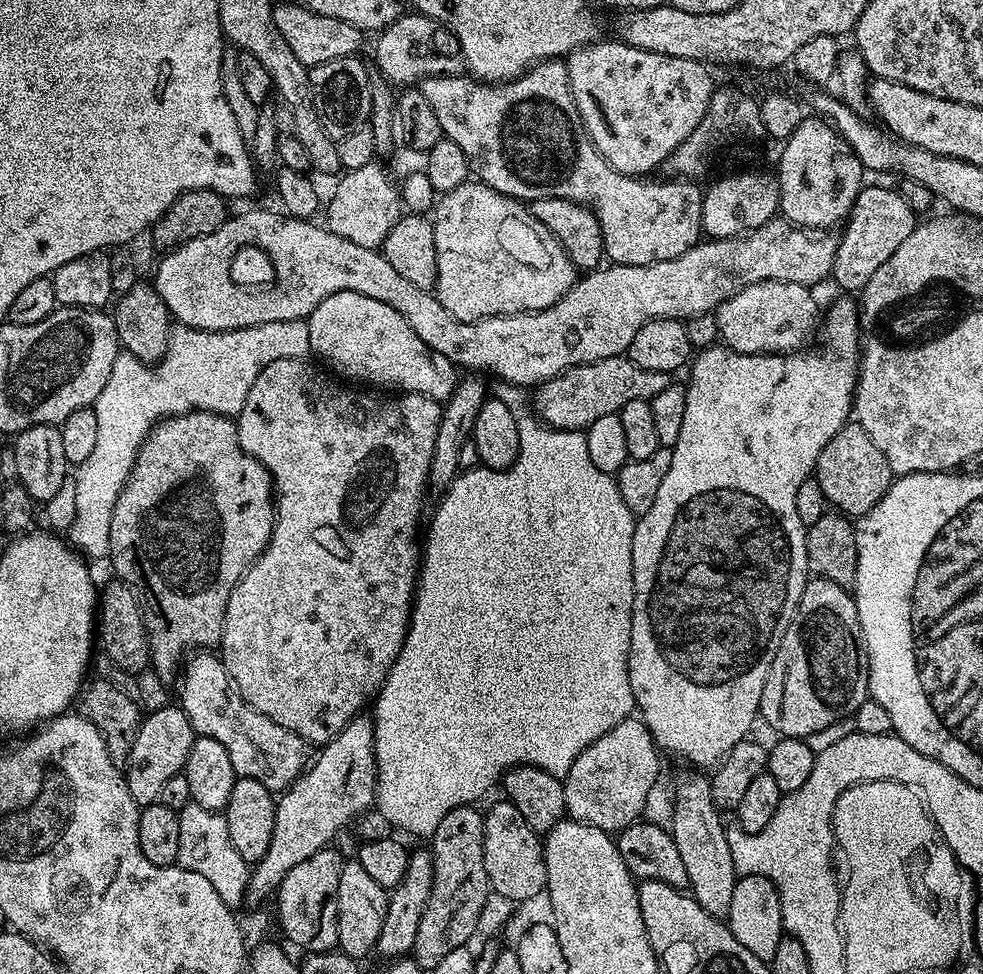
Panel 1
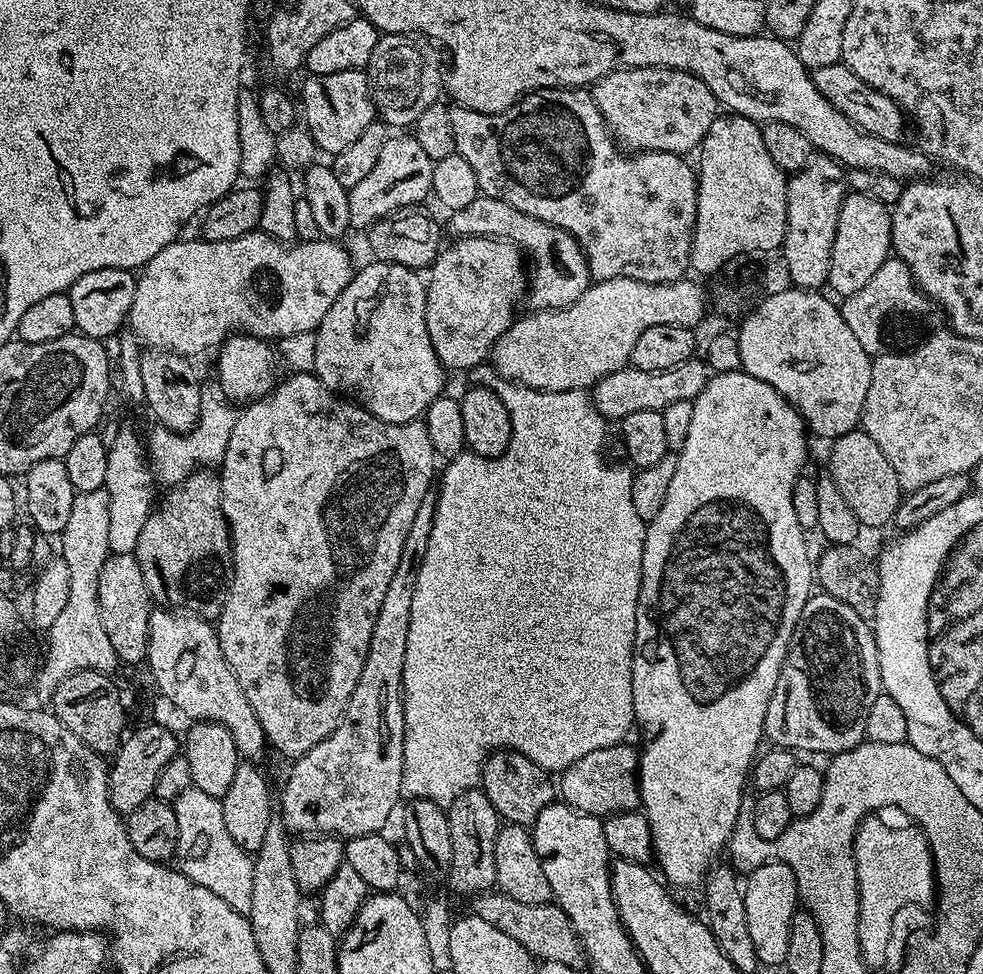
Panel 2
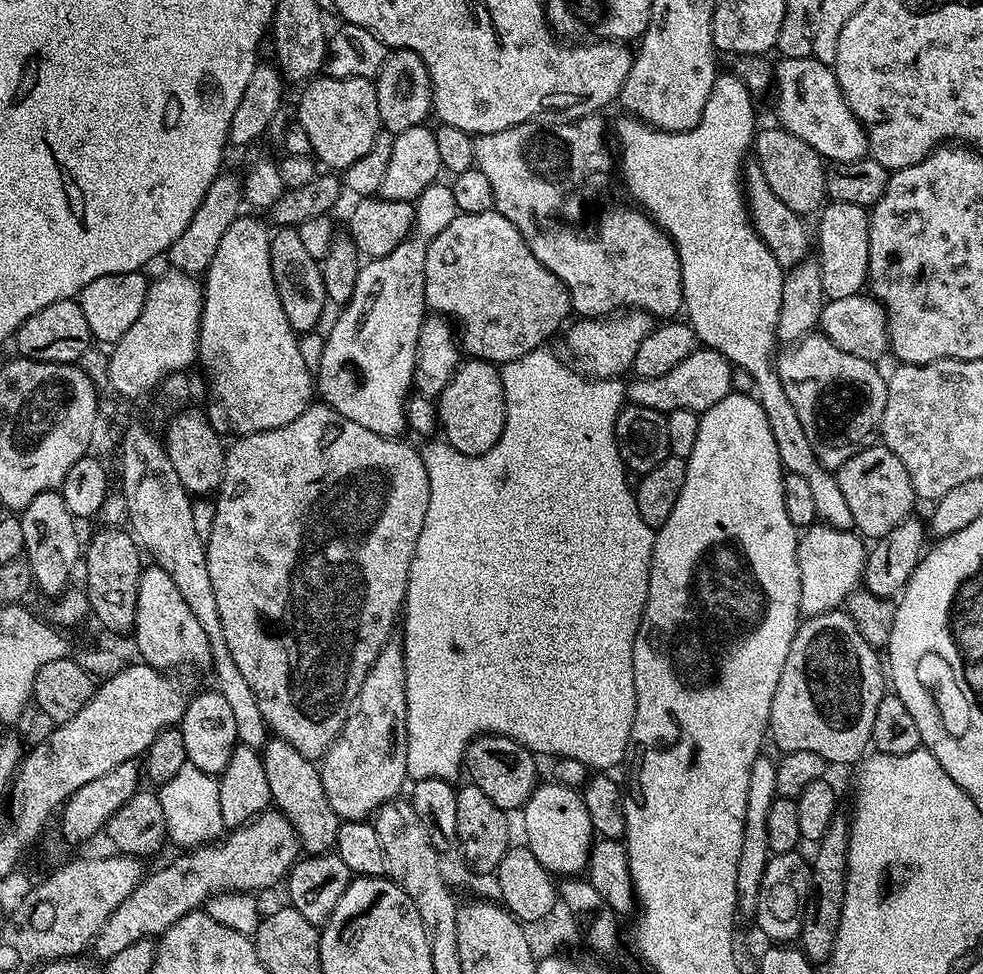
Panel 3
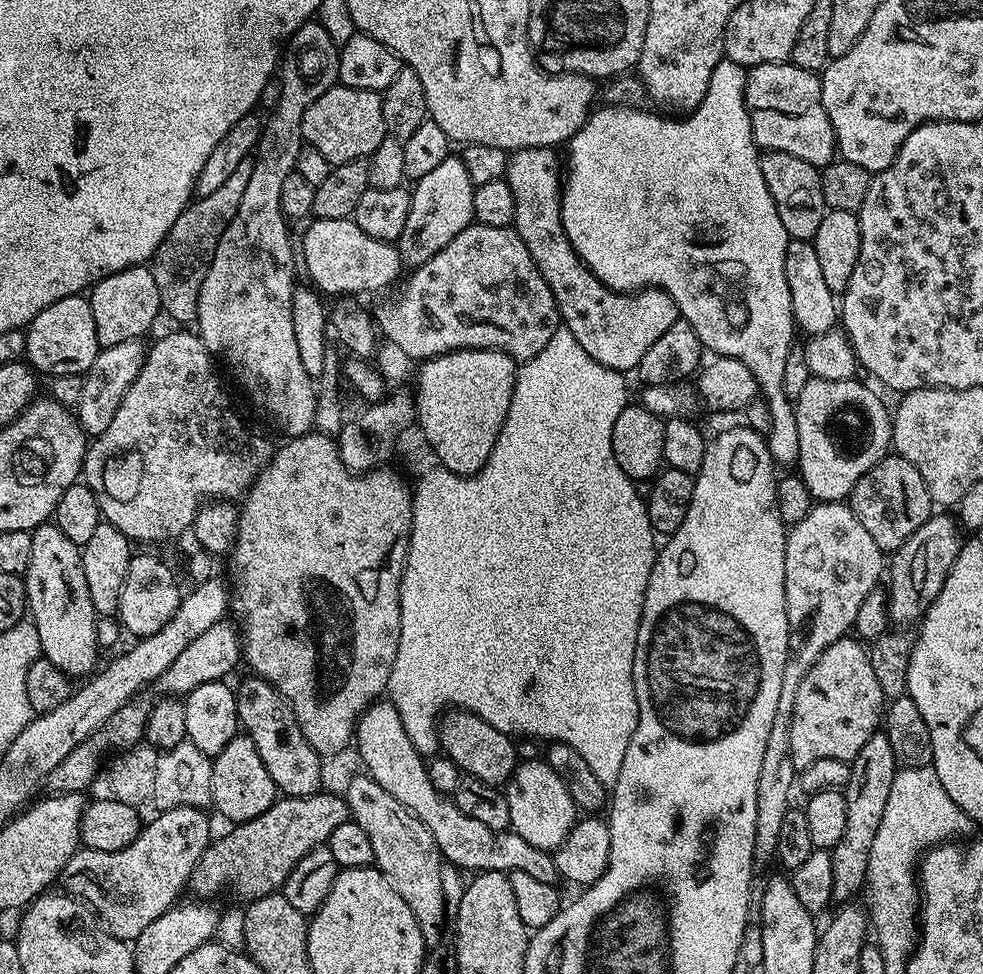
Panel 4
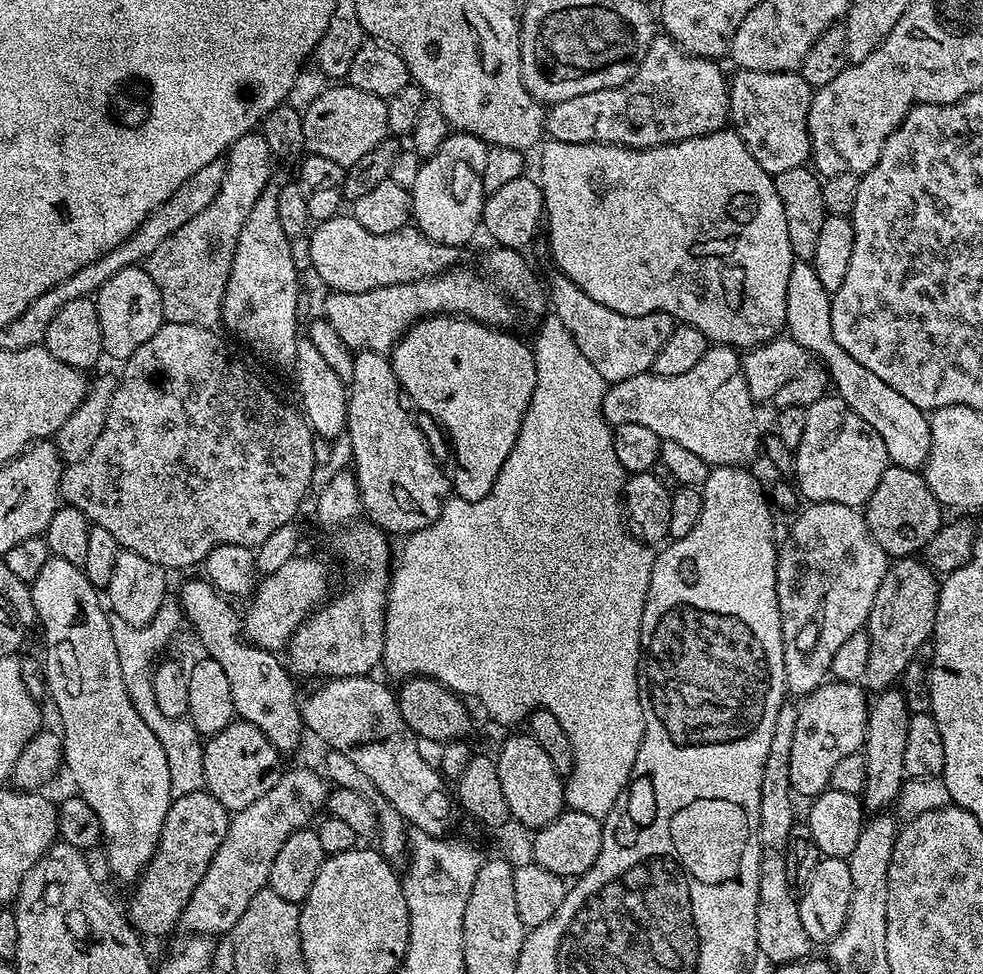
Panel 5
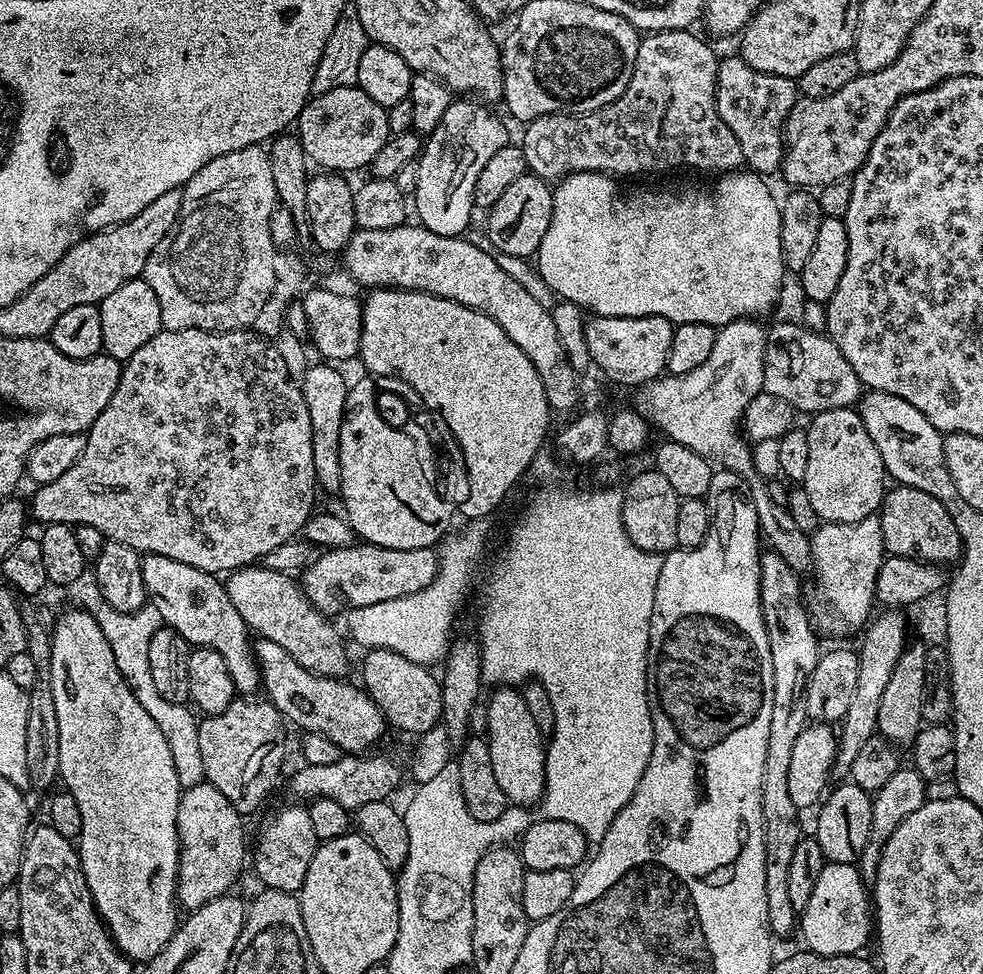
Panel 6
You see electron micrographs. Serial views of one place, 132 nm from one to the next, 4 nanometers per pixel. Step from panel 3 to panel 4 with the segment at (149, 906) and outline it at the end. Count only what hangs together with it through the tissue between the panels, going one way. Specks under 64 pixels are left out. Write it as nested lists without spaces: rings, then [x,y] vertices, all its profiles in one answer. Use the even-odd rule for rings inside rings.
[[[327,790],[313,796],[284,796],[277,798],[258,818],[237,824],[224,837],[213,839],[199,859],[189,880],[191,892],[200,898],[216,898],[227,888],[236,888],[244,902],[251,902],[279,893],[290,870],[310,854],[310,850],[327,845],[330,834],[350,818],[343,795]]]

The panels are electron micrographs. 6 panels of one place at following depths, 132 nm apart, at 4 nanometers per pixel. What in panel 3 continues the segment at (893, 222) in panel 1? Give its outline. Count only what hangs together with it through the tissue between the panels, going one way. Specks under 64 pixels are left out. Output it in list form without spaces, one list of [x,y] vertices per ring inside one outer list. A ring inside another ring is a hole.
[[[833,200],[831,202],[825,203],[821,207],[818,213],[818,219],[816,228],[814,224],[814,248],[816,248],[820,253],[818,253],[818,259],[820,261],[820,277],[822,278],[822,290],[824,291],[825,297],[828,300],[837,300],[838,298],[850,298],[851,296],[859,296],[865,291],[866,285],[868,283],[868,263],[870,262],[870,222],[868,217],[870,215],[869,209],[862,205],[854,205],[849,202],[840,202]]]

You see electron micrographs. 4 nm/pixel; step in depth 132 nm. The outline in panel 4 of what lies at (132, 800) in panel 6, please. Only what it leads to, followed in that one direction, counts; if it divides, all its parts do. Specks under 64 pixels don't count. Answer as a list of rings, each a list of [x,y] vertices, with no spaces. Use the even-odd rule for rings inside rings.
[[[54,522],[40,524],[32,529],[31,533],[32,557],[22,579],[24,592],[28,596],[27,611],[30,613],[31,623],[35,624],[38,630],[43,659],[61,668],[69,678],[91,677],[97,671],[96,655],[100,652],[100,644],[96,641],[98,613],[94,602],[90,602],[90,586],[86,586],[86,574],[82,570],[81,545],[70,542],[70,538],[66,538],[66,534],[62,534],[62,530]]]

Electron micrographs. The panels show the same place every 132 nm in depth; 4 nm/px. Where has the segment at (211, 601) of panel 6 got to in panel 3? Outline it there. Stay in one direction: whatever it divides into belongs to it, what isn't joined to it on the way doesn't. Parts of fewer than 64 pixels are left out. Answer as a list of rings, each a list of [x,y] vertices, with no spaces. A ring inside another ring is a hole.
[[[270,738],[262,749],[266,783],[270,785],[272,804],[275,811],[281,812],[292,823],[300,839],[300,847],[308,854],[328,854],[336,847],[341,819],[330,806],[326,790],[322,790],[320,769],[311,760],[307,760],[290,742],[279,738]]]

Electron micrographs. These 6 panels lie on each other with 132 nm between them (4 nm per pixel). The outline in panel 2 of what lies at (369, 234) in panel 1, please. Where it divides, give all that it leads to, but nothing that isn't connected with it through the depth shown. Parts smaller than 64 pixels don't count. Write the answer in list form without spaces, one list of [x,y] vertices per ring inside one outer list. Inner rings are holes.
[[[389,135],[386,146],[382,146],[382,151],[378,153],[378,162],[375,163],[374,170],[370,170],[370,174],[366,174],[366,178],[362,178],[358,186],[348,189],[351,227],[364,230],[383,216],[397,212],[399,208],[423,205],[423,200],[429,199],[432,190],[433,163],[422,151],[422,146],[418,146],[415,135]]]

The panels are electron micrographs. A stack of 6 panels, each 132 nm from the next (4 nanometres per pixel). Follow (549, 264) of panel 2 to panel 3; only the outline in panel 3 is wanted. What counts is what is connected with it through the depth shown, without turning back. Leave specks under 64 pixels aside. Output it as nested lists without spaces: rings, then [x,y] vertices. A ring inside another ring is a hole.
[[[495,210],[482,214],[460,212],[454,222],[430,242],[426,250],[424,302],[431,311],[432,308],[436,311],[433,313],[437,317],[451,318],[464,327],[462,348],[465,353],[497,366],[545,347],[547,340],[559,330],[560,323],[572,312],[572,299],[564,283],[538,262],[514,222]]]

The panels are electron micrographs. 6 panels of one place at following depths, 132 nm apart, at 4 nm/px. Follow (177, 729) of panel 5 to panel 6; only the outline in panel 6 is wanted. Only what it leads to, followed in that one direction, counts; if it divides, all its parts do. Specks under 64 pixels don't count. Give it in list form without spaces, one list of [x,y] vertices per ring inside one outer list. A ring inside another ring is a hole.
[[[146,603],[133,612],[100,606],[100,609],[95,609],[94,615],[98,626],[102,626],[102,634],[106,634],[106,642],[110,644],[110,650],[114,650],[114,662],[118,662],[118,670],[122,678],[130,686],[134,698],[142,702],[142,710],[146,710],[146,714],[154,718],[158,730],[162,730],[162,735],[166,737],[166,742],[170,745],[170,755],[174,757],[174,770],[178,770],[178,782],[181,789],[205,783],[206,770],[202,766],[202,749],[198,746],[197,713],[191,707],[166,702],[166,698],[158,694],[154,686],[154,678],[150,674],[150,658],[148,657],[150,638],[164,624],[162,614],[158,614],[158,610],[154,610],[152,604]]]

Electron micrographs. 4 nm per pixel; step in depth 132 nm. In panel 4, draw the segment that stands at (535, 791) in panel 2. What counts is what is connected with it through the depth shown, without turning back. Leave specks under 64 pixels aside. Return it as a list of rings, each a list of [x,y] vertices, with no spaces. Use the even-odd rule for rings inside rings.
[[[445,711],[438,721],[438,744],[443,755],[450,757],[465,777],[493,786],[507,785],[518,763],[517,741],[472,712]]]

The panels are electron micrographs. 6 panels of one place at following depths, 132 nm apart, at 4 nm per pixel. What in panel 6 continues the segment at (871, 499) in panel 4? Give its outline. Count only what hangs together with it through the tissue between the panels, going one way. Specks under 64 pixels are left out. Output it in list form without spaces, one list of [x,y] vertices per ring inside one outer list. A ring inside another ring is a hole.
[[[896,484],[885,491],[878,515],[884,547],[891,555],[907,556],[937,566],[948,566],[951,560],[952,563],[959,561],[962,541],[958,526],[954,526],[954,518],[950,518],[946,506],[942,506],[938,498],[930,498],[930,494],[914,486]]]

